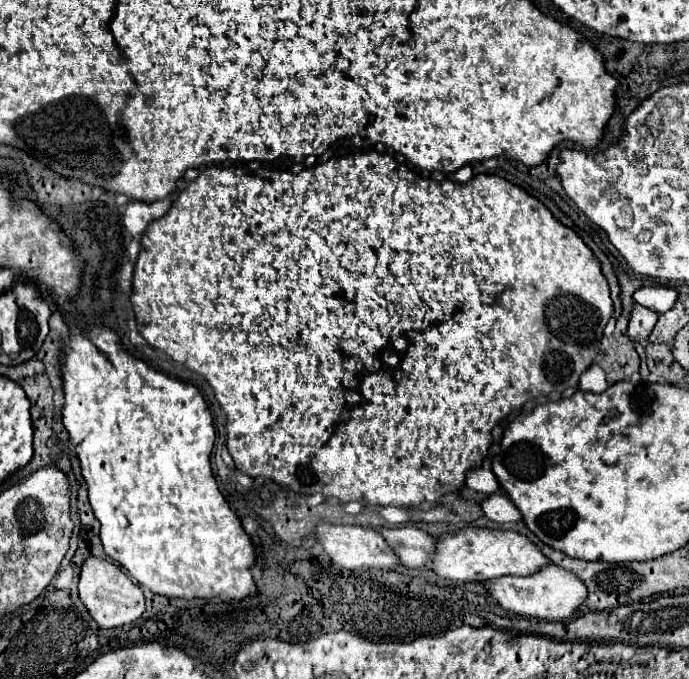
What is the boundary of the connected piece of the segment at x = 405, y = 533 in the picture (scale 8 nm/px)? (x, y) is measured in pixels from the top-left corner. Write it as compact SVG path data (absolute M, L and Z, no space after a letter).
M375 527L375 531L387 541L403 567L425 567L433 553L433 537L417 527Z

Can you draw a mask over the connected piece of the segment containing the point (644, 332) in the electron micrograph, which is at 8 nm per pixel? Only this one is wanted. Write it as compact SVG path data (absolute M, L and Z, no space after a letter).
M635 303L631 317L629 317L629 337L633 341L637 341L641 337L649 337L655 323L657 323L657 313Z

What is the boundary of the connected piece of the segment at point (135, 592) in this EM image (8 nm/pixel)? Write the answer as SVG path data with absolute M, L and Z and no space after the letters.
M89 557L83 561L79 573L79 599L93 617L93 621L103 629L133 623L145 613L143 591L137 585L133 585L133 581L121 571L119 565L115 565L109 559Z

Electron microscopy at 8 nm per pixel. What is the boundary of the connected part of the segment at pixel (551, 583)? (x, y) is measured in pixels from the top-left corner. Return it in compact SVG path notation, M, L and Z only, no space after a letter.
M549 565L541 567L537 575L503 575L501 579L489 579L483 583L489 597L493 597L505 611L511 611L515 615L523 617L535 617L535 619L547 619L547 621L561 621L571 617L577 607L585 599L585 585L581 579L577 579L573 573Z

